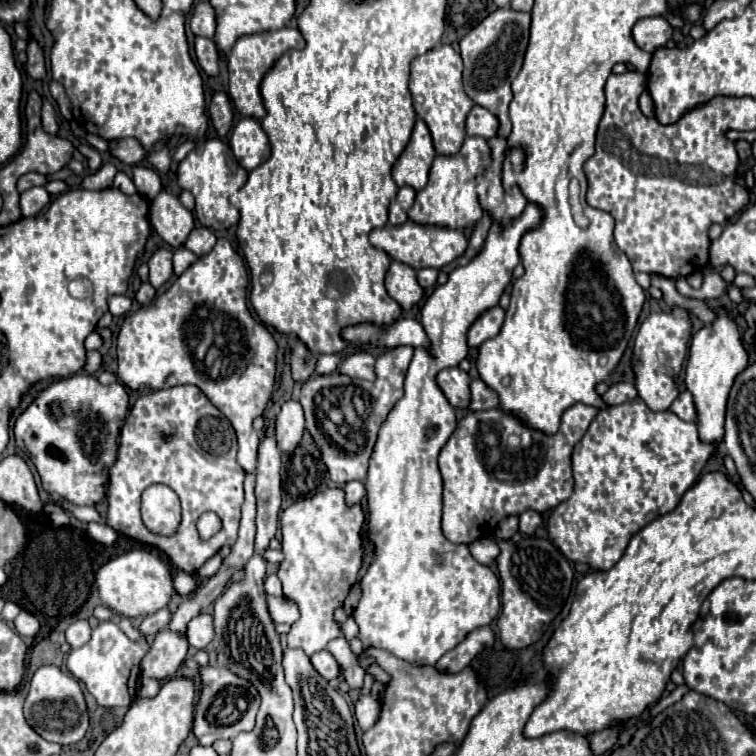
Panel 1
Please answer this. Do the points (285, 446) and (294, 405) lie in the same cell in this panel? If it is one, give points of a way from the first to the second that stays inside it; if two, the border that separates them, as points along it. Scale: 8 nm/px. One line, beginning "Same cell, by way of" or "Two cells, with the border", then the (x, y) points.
Same cell, by way of (292, 433)

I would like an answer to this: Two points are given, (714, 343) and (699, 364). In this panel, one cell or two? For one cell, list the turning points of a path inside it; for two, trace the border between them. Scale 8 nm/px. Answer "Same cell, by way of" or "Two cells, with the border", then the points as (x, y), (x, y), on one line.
Same cell, by way of (703, 352)

